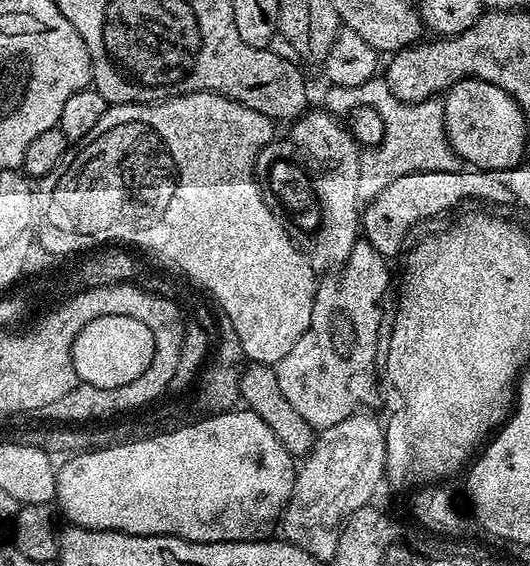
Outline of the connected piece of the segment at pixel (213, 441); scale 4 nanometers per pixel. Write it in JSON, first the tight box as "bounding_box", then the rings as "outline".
{"bounding_box":[54,407,297,541],"outline":[[[246,407],[236,408],[234,411],[228,411],[226,413],[218,413],[216,417],[207,417],[203,421],[192,421],[190,425],[180,425],[177,429],[169,429],[162,433],[159,433],[156,437],[142,437],[139,441],[127,441],[124,445],[115,445],[111,449],[96,449],[94,453],[77,453],[66,458],[67,461],[62,466],[58,466],[55,475],[55,496],[54,500],[59,501],[59,509],[68,517],[70,524],[75,527],[82,527],[85,529],[117,529],[121,533],[157,533],[160,535],[166,535],[168,537],[180,537],[186,541],[258,541],[266,538],[267,533],[271,528],[276,528],[277,522],[283,516],[283,508],[287,506],[287,501],[291,498],[291,492],[293,491],[293,483],[295,482],[295,471],[297,468],[296,462],[291,457],[289,451],[285,451],[281,445],[280,439],[277,439],[276,435],[273,435],[273,431],[270,427]]]}

